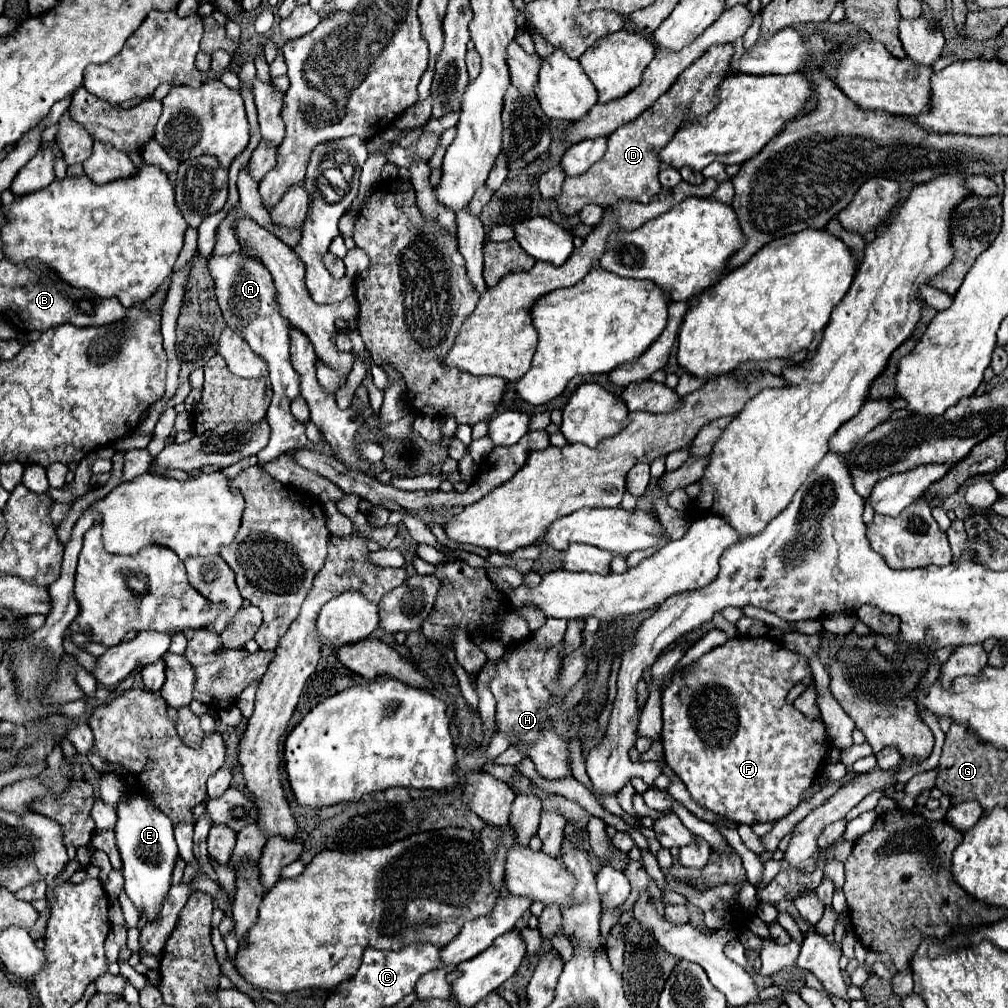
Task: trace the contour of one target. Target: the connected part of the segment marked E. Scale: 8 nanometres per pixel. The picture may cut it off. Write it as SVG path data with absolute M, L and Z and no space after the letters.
M125 789L117 805L117 823L113 827L113 833L123 861L121 871L125 877L125 893L141 909L141 913L147 915L149 921L153 921L159 915L161 903L171 887L171 873L177 859L173 823L167 815L153 807L143 793Z

